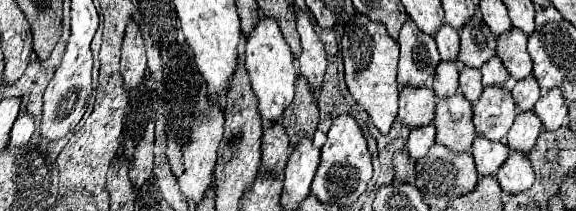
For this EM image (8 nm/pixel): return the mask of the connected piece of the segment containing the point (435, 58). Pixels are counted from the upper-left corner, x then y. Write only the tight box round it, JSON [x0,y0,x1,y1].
[397,19,441,87]

